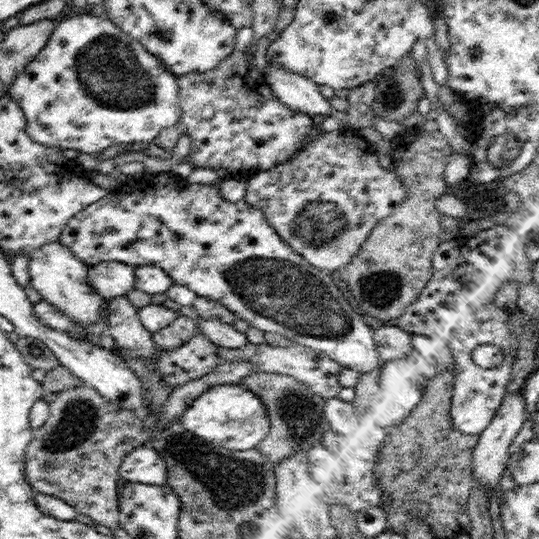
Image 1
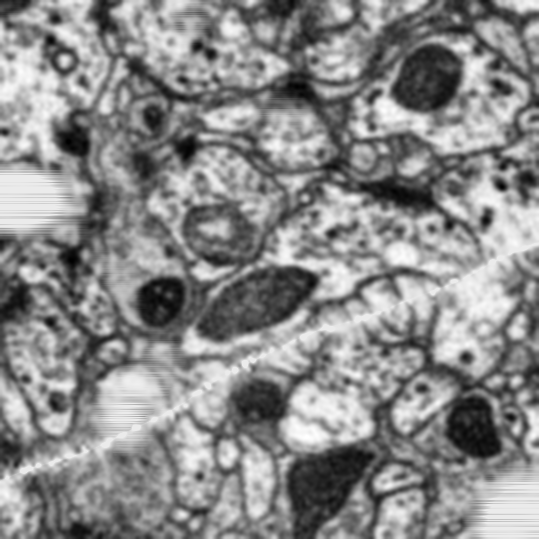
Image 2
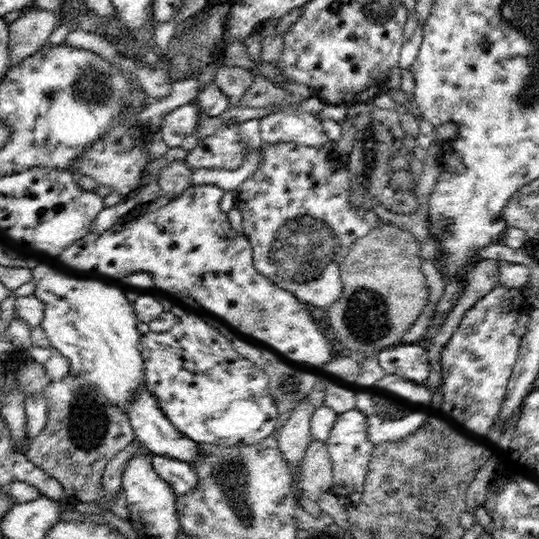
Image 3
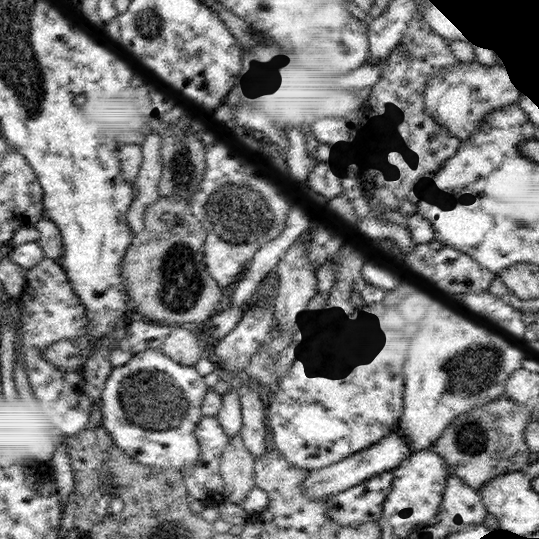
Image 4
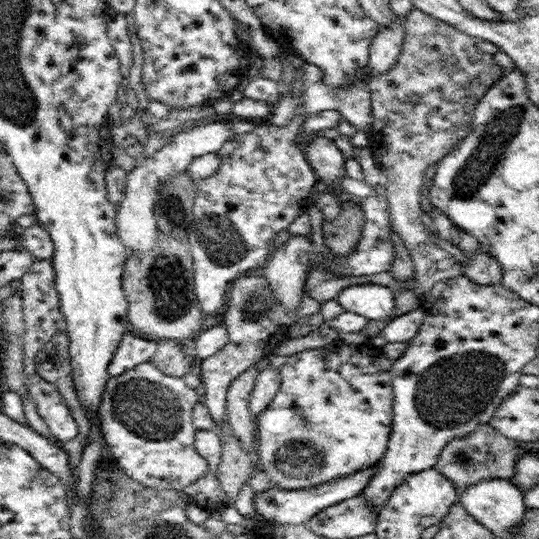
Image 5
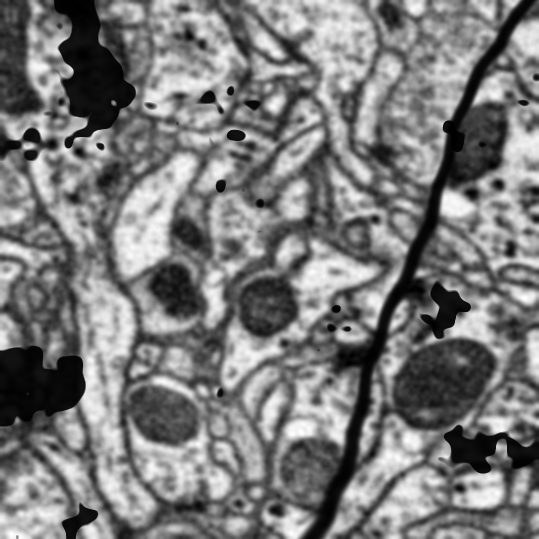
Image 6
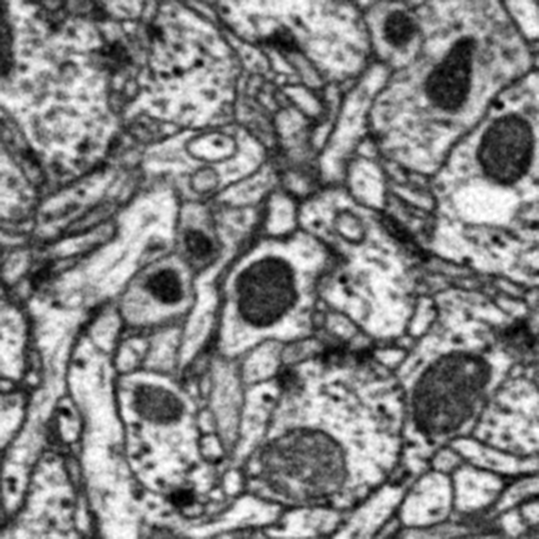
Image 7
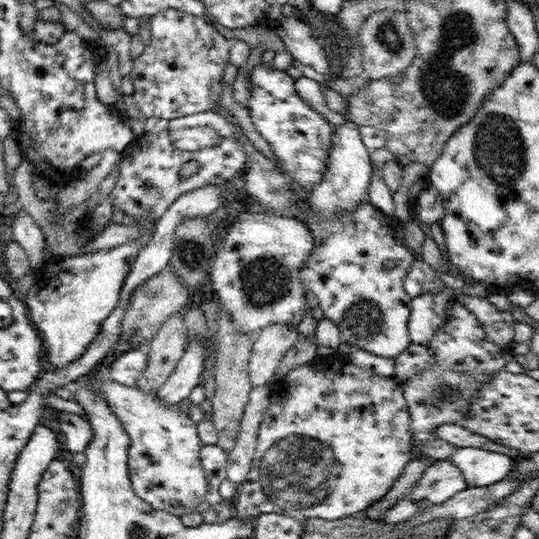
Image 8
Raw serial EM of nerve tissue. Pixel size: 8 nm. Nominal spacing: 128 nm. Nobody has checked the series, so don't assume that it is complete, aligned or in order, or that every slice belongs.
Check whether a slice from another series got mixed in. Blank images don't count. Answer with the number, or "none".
none

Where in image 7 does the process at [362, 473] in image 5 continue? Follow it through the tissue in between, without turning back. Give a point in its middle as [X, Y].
[125, 514]

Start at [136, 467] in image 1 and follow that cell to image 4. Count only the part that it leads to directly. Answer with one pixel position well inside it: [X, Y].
[363, 503]

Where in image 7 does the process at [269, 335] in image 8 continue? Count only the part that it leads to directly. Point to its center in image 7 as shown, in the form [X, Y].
[260, 364]

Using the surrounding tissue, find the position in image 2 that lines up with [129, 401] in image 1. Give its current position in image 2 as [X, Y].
[420, 404]

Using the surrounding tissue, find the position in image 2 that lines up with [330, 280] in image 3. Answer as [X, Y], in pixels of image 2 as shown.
[194, 265]

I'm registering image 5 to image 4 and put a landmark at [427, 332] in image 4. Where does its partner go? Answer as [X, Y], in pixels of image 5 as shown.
[415, 349]

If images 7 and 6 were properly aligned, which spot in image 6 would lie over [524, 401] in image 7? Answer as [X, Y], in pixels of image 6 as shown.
[521, 394]

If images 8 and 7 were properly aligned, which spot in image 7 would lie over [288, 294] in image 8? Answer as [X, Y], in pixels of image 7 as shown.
[290, 300]

